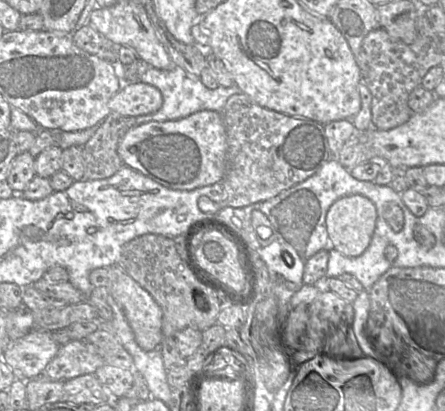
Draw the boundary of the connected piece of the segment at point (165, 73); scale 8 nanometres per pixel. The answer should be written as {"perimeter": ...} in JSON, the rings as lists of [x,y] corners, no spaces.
{"perimeter":[[[174,66],[169,70],[150,67],[139,78],[139,81],[158,88],[163,96],[163,105],[153,114],[137,116],[137,124],[151,121],[177,120],[202,110],[212,110],[221,113],[231,96],[243,93],[237,85],[231,87],[219,86],[217,89],[209,89],[201,82],[200,77],[190,74],[179,66]]]}

